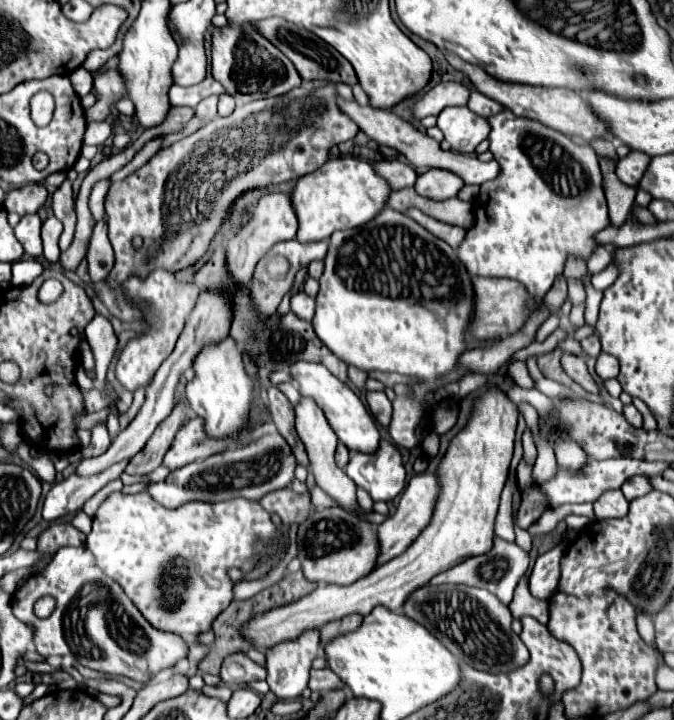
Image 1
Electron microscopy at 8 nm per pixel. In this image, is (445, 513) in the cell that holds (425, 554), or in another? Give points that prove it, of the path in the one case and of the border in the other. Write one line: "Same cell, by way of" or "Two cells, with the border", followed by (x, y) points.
Same cell, by way of (428, 542)

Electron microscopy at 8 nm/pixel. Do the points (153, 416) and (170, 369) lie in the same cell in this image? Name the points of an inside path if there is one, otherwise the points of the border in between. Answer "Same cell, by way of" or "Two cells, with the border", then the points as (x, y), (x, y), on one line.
Same cell, by way of (155, 416), (169, 390)

